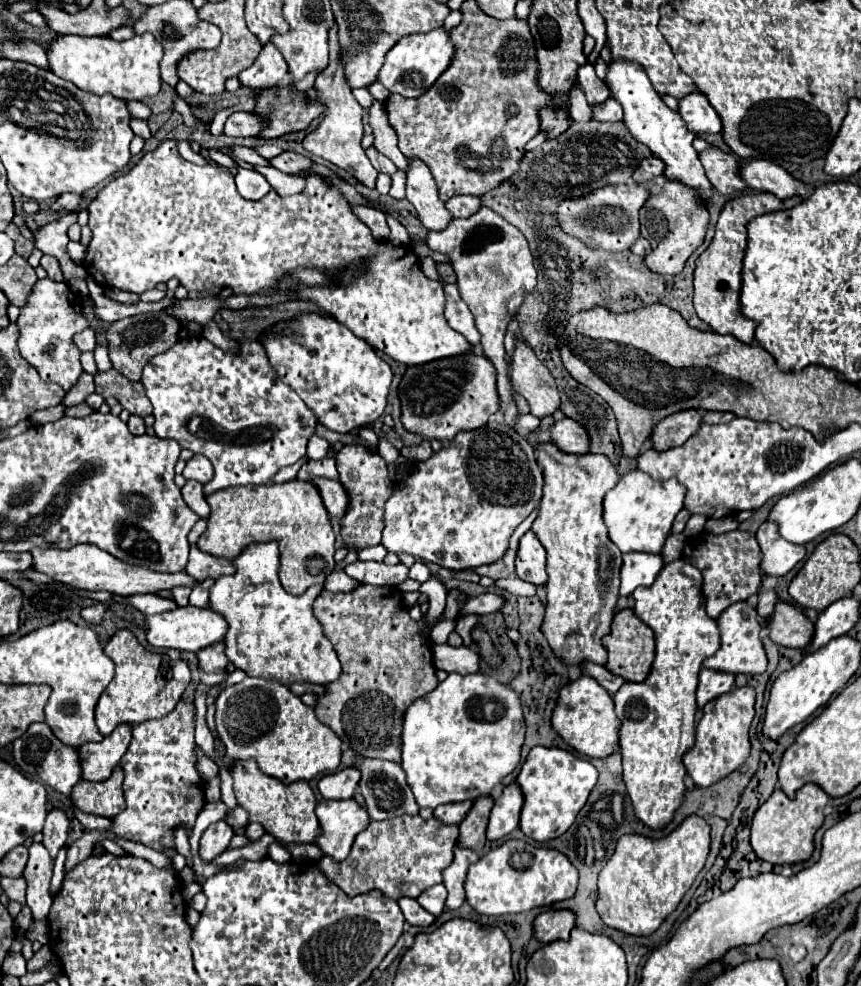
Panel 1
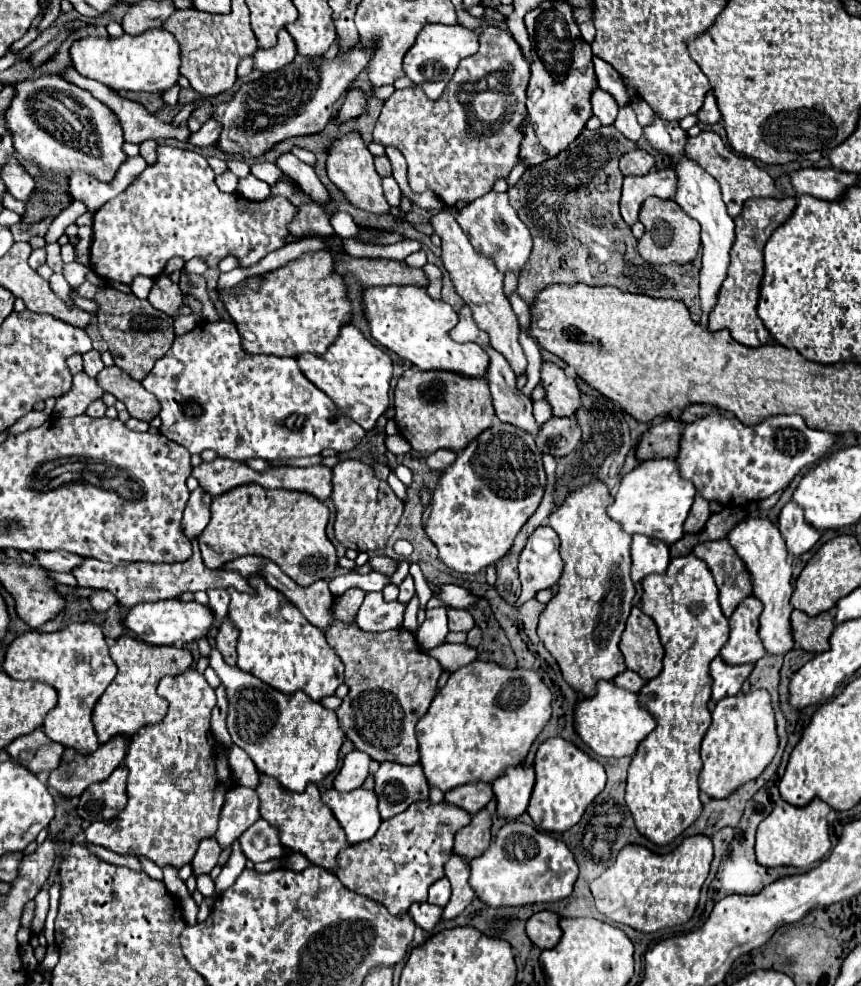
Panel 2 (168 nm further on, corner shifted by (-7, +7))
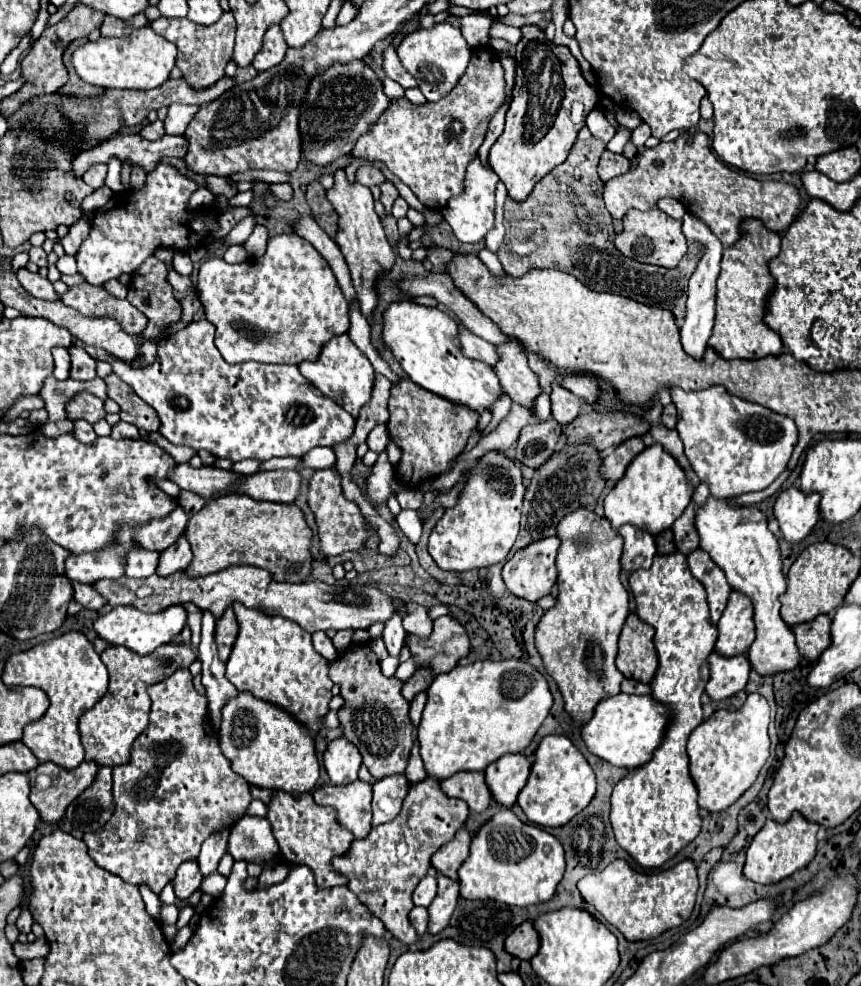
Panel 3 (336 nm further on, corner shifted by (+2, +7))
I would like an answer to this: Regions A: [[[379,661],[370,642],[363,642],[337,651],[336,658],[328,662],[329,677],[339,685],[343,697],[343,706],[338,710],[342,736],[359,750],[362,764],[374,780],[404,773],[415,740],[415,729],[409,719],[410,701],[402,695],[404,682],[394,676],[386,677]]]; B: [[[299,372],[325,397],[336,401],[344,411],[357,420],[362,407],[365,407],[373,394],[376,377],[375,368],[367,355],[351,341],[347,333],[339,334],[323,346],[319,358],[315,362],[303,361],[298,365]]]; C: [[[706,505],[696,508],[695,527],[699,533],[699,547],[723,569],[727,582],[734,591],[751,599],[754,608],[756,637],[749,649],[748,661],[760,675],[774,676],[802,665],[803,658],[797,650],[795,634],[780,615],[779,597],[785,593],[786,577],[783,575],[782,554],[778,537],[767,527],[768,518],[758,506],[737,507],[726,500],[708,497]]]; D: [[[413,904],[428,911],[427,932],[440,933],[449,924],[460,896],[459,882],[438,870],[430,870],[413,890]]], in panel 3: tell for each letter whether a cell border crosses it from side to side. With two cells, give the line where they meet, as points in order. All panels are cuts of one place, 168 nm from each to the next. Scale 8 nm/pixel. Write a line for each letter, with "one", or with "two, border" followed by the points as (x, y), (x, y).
A: one
B: one
C: one
D: two, border (435, 871), (436, 895), (426, 908)

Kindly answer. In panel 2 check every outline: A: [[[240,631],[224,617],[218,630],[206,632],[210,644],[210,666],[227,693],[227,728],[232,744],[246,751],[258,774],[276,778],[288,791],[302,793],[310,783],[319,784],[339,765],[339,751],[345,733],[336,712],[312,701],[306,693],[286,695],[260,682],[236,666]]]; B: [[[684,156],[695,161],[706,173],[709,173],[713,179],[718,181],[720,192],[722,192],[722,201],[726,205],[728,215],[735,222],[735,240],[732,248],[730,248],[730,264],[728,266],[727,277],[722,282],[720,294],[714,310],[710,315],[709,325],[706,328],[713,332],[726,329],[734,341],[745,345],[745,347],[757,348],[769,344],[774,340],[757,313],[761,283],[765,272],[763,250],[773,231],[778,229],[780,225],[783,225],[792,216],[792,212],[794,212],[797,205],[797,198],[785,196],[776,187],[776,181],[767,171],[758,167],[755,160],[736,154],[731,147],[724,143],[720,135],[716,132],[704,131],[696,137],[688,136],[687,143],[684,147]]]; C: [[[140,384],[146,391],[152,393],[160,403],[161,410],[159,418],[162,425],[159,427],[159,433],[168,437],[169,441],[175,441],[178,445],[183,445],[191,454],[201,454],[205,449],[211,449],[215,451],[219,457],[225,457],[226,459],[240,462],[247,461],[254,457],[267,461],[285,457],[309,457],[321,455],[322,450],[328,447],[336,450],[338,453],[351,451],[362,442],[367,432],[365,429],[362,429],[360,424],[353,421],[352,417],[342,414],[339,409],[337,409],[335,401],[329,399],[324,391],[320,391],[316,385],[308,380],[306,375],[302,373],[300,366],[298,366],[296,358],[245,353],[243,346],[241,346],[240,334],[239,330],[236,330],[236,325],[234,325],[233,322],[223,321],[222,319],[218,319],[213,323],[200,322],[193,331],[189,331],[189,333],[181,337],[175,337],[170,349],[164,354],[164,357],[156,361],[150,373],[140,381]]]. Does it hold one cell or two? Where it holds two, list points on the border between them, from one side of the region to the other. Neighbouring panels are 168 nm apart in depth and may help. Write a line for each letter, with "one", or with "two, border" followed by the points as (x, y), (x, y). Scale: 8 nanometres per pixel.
A: two, border (217, 630), (214, 636), (214, 645), (221, 657), (228, 664), (235, 666)
B: two, border (785, 196), (778, 198), (769, 196), (750, 198), (742, 206), (741, 211), (732, 219)
C: one

